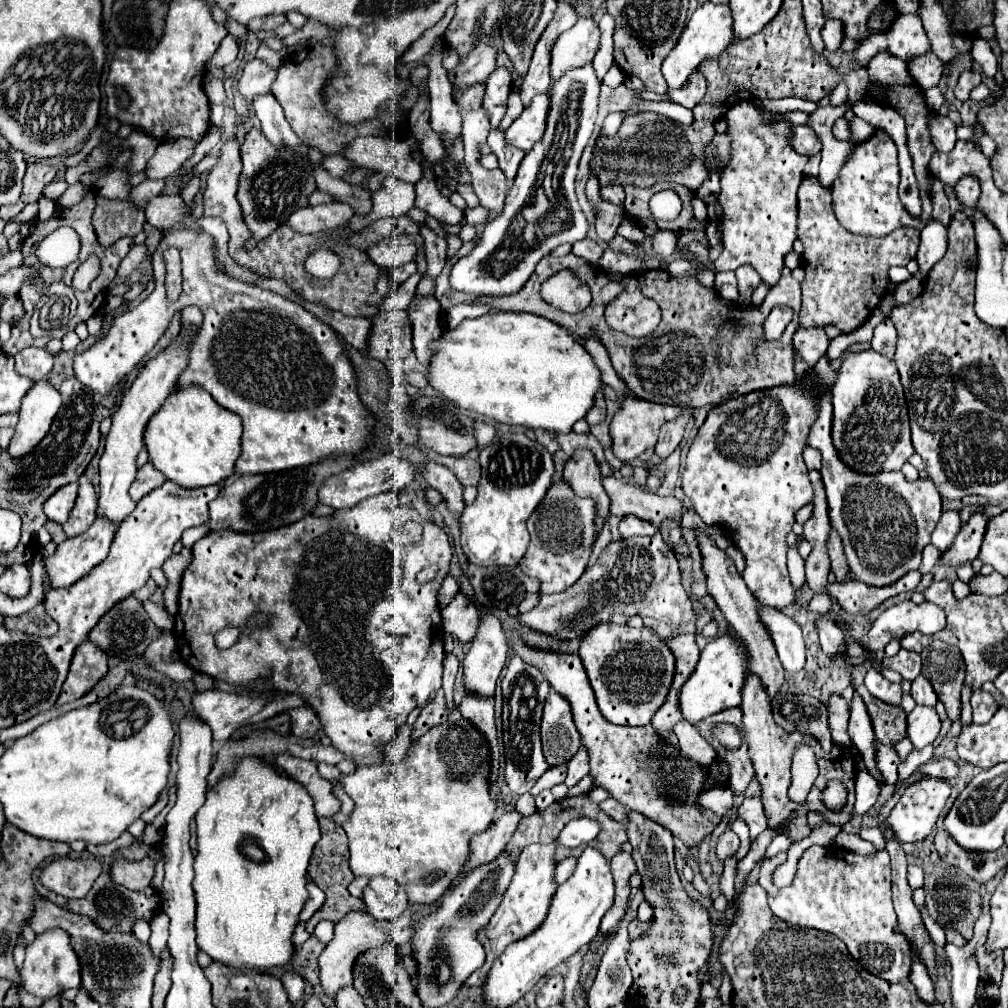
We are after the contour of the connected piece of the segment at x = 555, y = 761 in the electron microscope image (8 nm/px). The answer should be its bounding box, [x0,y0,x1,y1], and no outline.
[542,692,580,766]

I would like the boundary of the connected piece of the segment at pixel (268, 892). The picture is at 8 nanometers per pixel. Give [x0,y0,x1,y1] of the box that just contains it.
[194,758,320,970]

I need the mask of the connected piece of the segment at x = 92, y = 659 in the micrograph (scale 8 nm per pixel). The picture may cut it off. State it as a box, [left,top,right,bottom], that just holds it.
[56,640,108,706]

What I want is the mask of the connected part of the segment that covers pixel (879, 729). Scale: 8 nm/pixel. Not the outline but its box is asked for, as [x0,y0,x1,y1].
[856,686,906,746]

